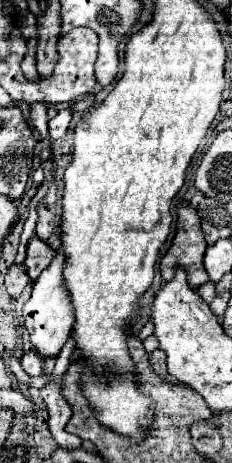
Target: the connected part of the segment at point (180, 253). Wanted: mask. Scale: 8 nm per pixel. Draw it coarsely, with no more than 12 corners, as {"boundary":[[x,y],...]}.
{"boundary":[[177,204],[175,238],[161,258],[161,274],[175,266],[191,288],[207,282],[201,218],[189,204]]}

